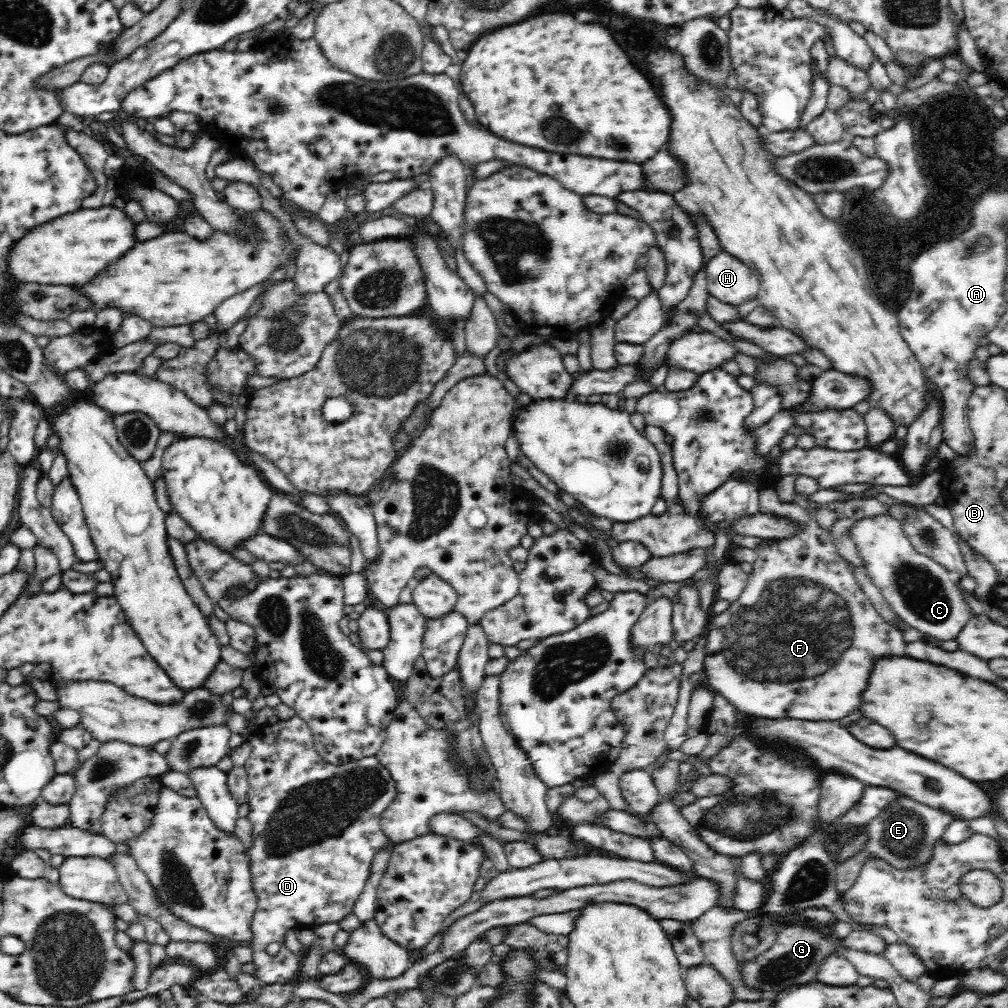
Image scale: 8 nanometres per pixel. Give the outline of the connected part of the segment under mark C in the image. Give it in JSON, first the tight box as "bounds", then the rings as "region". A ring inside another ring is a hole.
{"bounds":[848,513,971,641],"region":[[[884,513],[883,515],[857,520],[851,526],[848,534],[863,558],[863,566],[867,576],[882,591],[884,599],[900,620],[925,635],[934,636],[934,639],[938,641],[955,640],[960,635],[961,629],[971,620],[971,613],[968,605],[961,597],[962,588],[958,579],[935,560],[920,554],[911,545],[896,517]]]}

